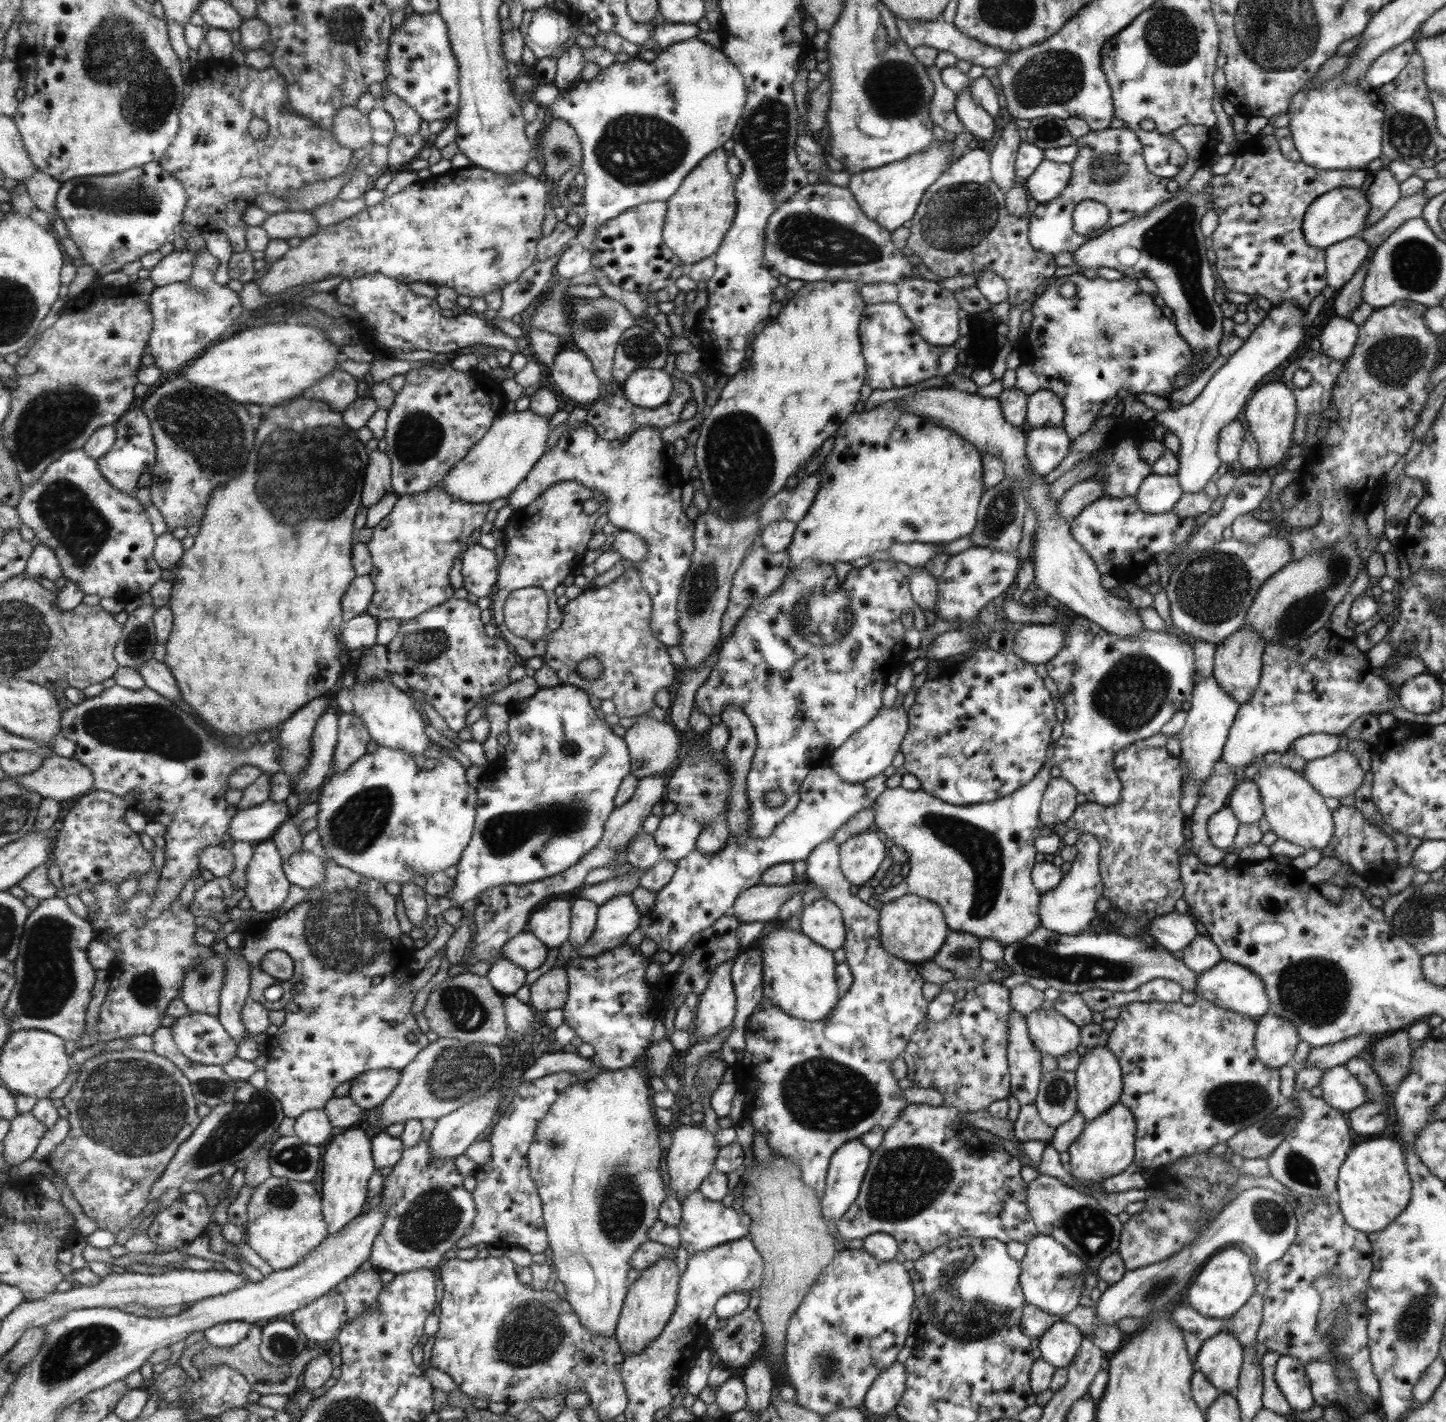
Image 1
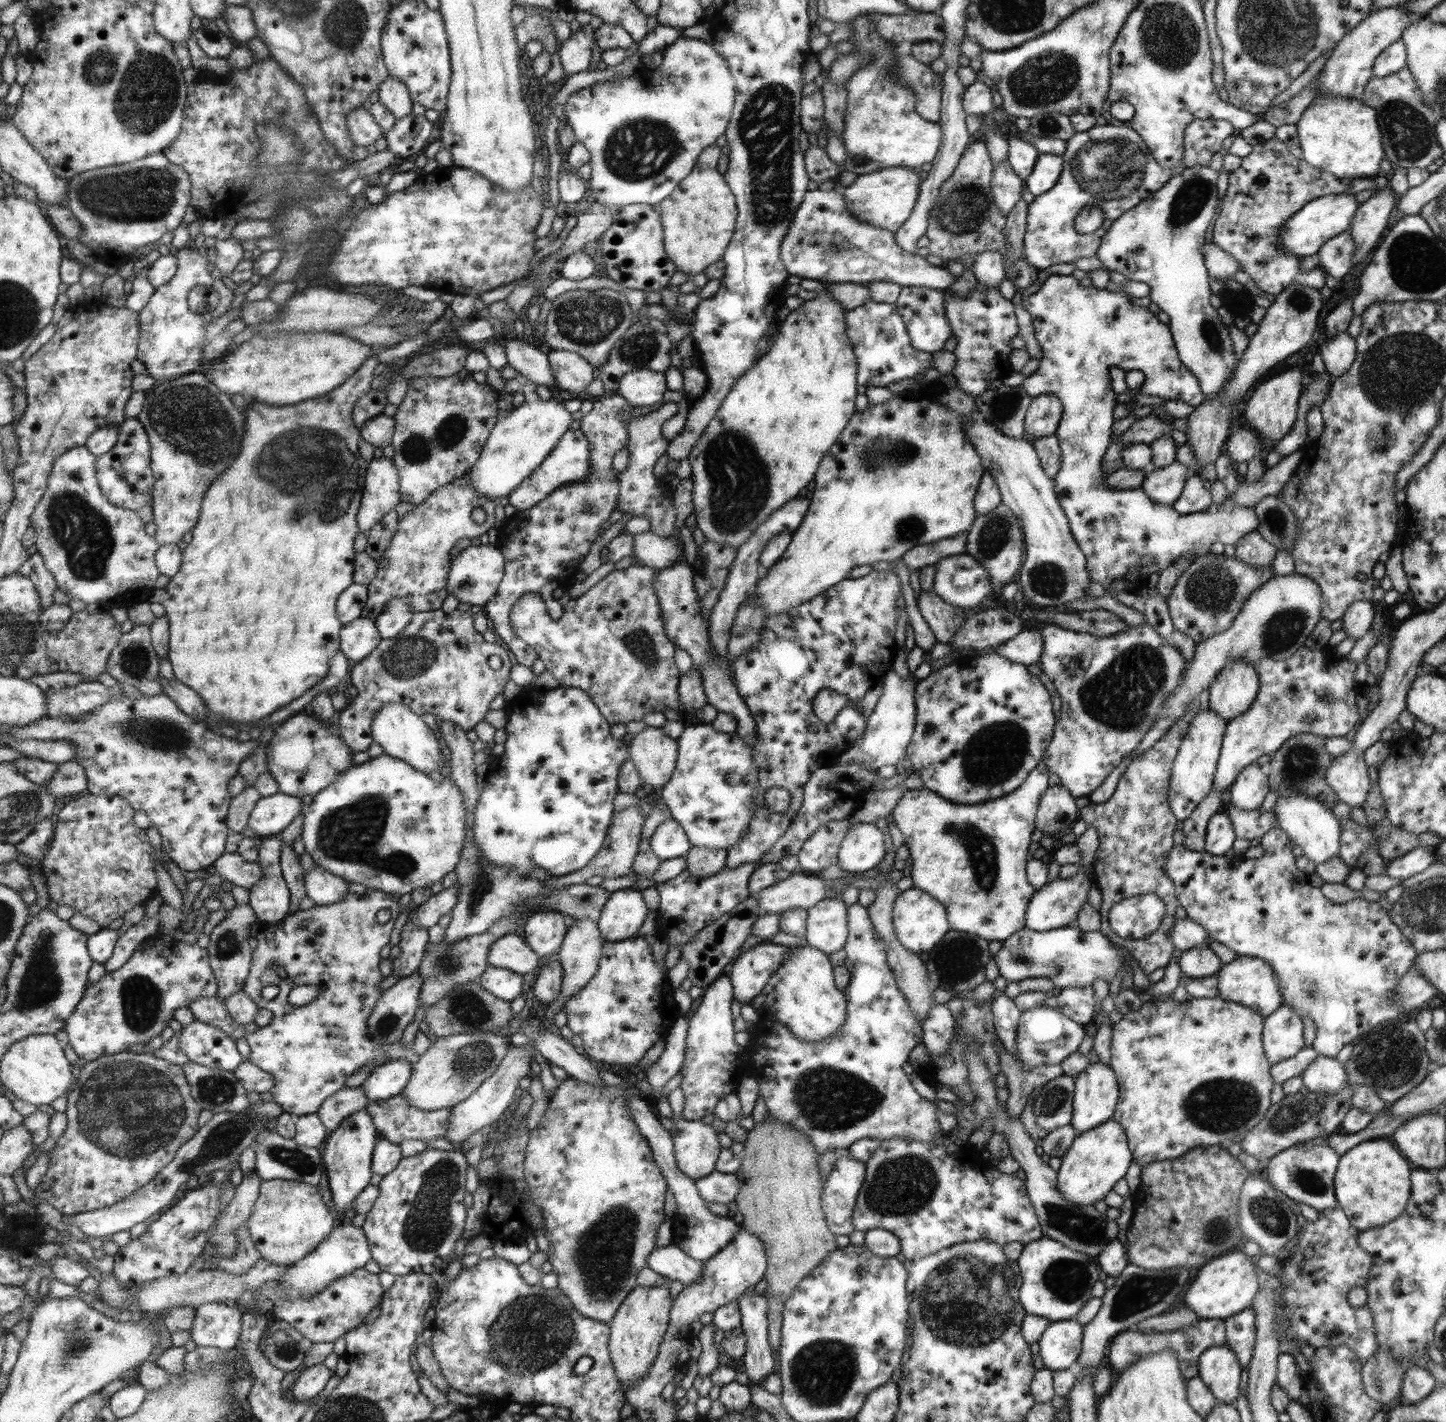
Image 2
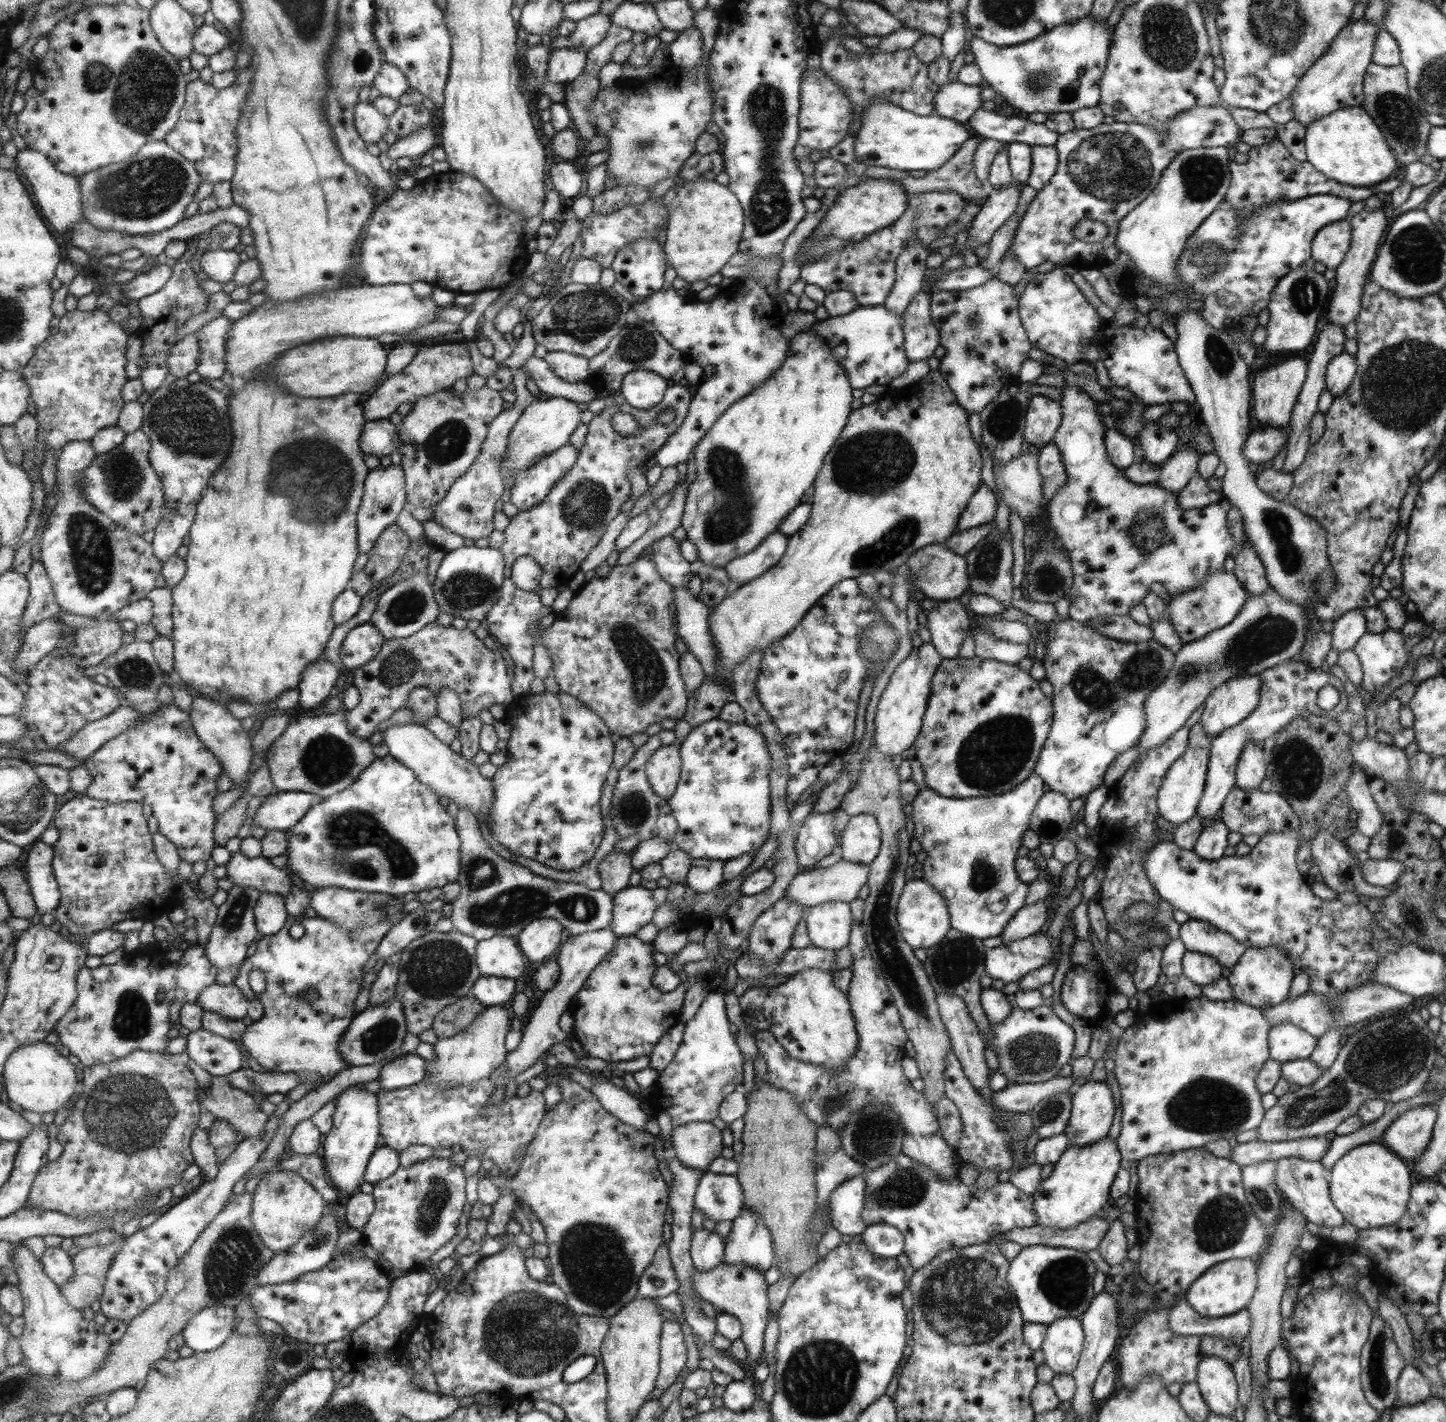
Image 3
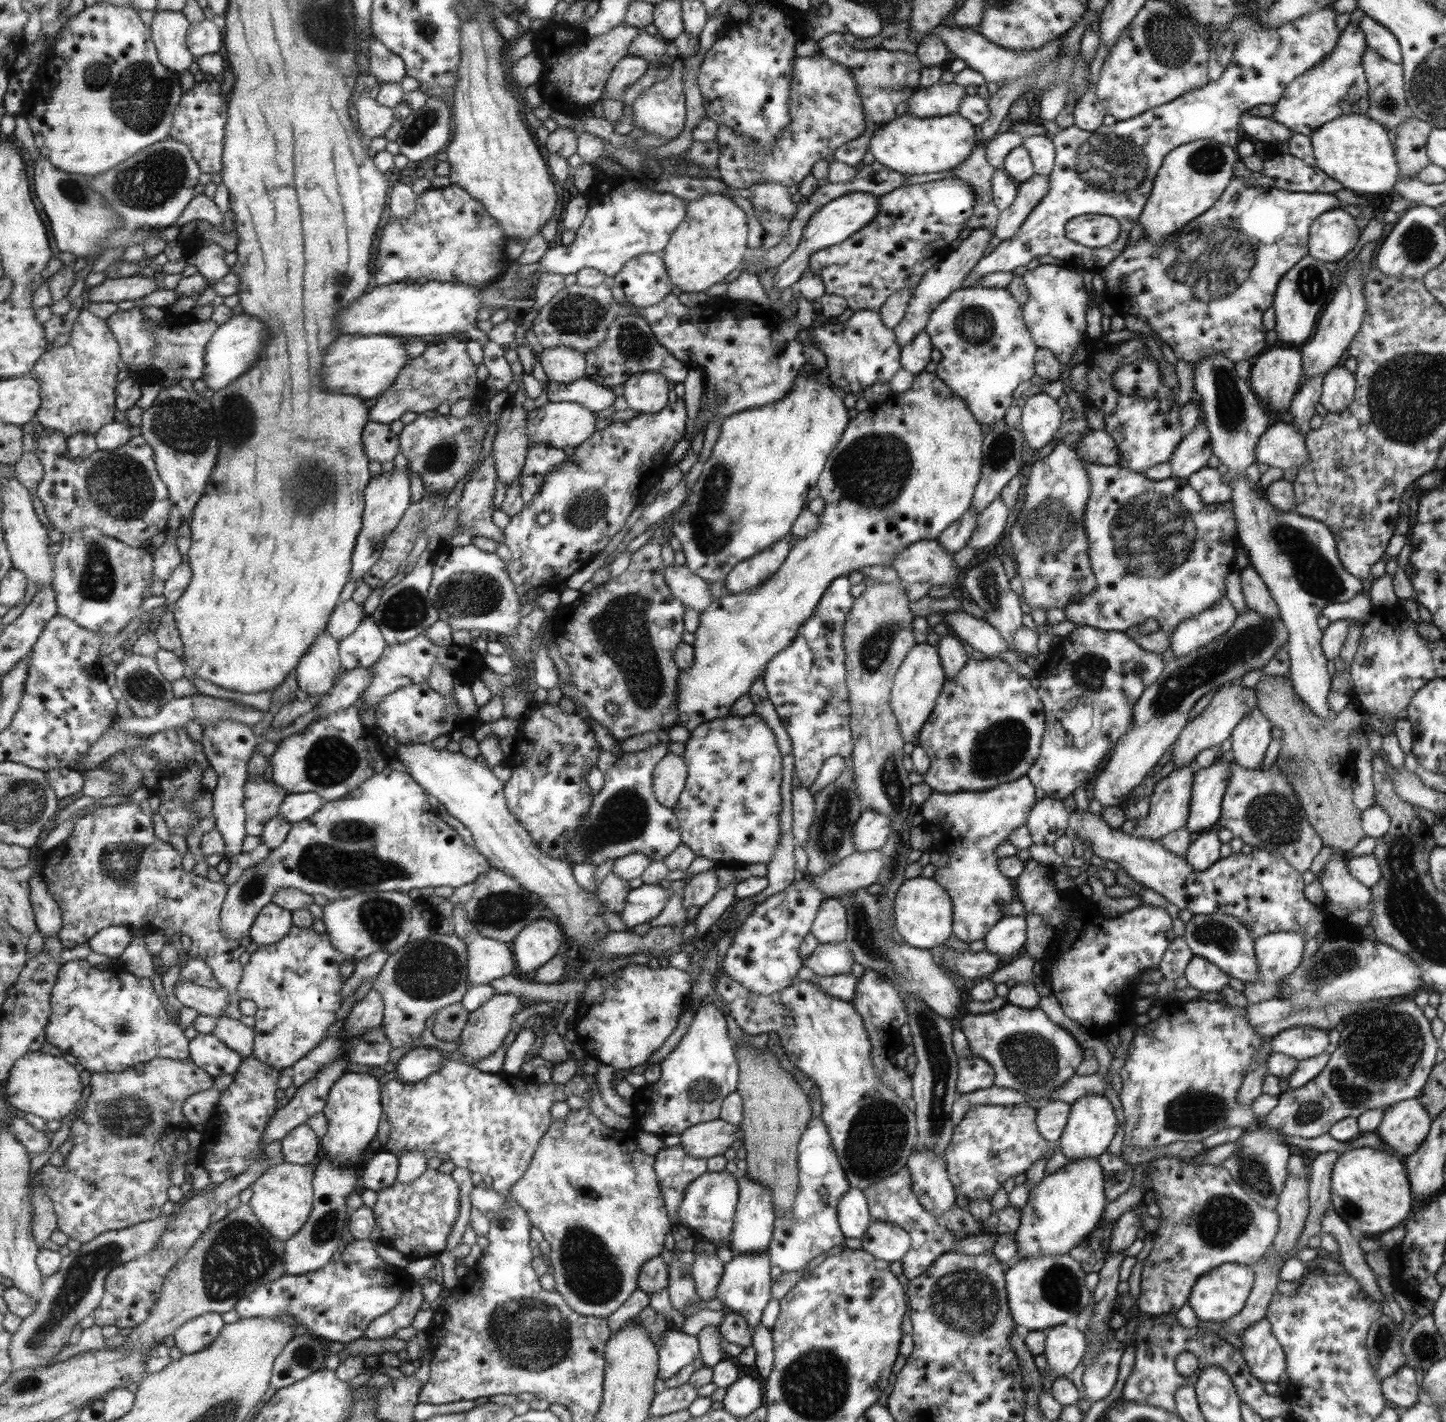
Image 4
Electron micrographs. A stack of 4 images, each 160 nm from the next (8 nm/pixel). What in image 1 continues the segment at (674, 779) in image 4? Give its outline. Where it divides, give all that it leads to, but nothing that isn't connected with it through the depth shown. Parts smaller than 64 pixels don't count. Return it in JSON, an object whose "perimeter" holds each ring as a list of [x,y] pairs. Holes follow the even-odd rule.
{"perimeter":[[[642,714],[623,737],[630,747],[631,773],[640,779],[667,772],[681,748],[677,730],[668,719],[659,721]]]}

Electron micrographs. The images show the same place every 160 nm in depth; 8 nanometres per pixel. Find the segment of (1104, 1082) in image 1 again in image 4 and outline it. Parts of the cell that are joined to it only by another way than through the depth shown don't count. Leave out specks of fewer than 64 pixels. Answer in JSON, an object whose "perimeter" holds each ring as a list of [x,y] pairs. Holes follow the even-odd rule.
{"perimeter":[[[1086,1094],[1070,1104],[1068,1117],[1057,1140],[1058,1150],[1065,1158],[1073,1162],[1080,1158],[1096,1158],[1103,1154],[1109,1146],[1109,1142],[1115,1136],[1115,1112],[1111,1110],[1111,1104],[1101,1094]]]}

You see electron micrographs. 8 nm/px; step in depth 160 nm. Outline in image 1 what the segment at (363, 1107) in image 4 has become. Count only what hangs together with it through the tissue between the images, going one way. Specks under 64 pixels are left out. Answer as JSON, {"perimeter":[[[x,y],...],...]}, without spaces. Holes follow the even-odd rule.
{"perimeter":[[[358,1126],[346,1129],[344,1133],[335,1136],[328,1144],[322,1166],[323,1174],[323,1214],[331,1233],[338,1233],[355,1218],[367,1212],[365,1200],[371,1177],[378,1170],[374,1161],[373,1138]]]}

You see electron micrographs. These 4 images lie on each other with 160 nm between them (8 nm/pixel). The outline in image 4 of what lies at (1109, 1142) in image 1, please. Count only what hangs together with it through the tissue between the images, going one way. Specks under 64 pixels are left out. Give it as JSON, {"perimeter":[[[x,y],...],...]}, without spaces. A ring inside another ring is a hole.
{"perimeter":[[[1080,1158],[1055,1172],[1044,1176],[1043,1180],[1028,1192],[1026,1203],[1020,1210],[1022,1220],[1013,1233],[1017,1245],[1016,1256],[1061,1256],[1071,1248],[1082,1244],[1099,1225],[1106,1209],[1103,1175],[1096,1158]]]}

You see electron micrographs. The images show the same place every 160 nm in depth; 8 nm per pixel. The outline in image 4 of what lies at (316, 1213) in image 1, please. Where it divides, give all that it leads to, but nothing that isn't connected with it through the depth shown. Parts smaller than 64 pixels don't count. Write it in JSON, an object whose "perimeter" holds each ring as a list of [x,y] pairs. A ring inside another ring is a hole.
{"perimeter":[[[283,1162],[269,1167],[251,1186],[253,1196],[249,1205],[271,1238],[287,1242],[305,1226],[314,1209],[315,1176],[314,1164]]]}

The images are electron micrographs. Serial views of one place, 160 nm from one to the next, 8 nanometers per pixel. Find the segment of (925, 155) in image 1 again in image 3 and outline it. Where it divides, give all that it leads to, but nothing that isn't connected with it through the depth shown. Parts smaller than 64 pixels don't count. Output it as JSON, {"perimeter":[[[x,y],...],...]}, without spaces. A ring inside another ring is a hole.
{"perimeter":[[[873,178],[863,180],[835,197],[832,206],[828,208],[825,215],[811,231],[812,240],[818,242],[826,236],[832,236],[839,240],[853,239],[858,241],[897,221],[906,209],[908,196],[906,190],[895,184],[894,180]]]}

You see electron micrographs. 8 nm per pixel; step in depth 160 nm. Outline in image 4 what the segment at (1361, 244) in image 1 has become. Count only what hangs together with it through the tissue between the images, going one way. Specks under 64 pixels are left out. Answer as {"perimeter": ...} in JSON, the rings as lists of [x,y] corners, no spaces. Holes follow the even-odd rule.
{"perimeter":[[[1341,208],[1326,210],[1310,225],[1308,255],[1336,263],[1355,246],[1359,229],[1355,220]]]}

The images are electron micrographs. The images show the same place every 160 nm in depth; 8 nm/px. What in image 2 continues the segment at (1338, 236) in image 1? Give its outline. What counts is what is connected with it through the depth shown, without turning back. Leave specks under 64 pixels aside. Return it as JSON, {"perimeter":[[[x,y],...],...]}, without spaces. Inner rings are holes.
{"perimeter":[[[1328,194],[1303,205],[1297,213],[1287,218],[1283,225],[1278,228],[1276,238],[1283,253],[1303,258],[1317,254],[1322,244],[1336,234],[1348,231],[1350,222],[1357,212],[1358,203],[1351,194]]]}

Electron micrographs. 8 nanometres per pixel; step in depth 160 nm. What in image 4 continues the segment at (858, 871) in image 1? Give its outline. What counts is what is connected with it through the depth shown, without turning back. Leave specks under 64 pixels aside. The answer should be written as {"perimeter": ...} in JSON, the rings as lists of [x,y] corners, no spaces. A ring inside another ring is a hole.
{"perimeter":[[[864,809],[852,830],[854,851],[881,849],[891,833],[890,818],[873,809]]]}

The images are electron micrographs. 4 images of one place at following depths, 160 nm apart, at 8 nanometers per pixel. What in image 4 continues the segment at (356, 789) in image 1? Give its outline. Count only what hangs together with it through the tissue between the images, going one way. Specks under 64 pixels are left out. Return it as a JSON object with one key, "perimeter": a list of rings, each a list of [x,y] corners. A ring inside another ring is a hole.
{"perimeter":[[[387,767],[381,774],[376,774],[373,778],[364,782],[357,790],[350,792],[338,801],[328,802],[317,814],[310,816],[307,820],[292,825],[288,838],[281,846],[274,848],[269,853],[269,856],[264,861],[258,862],[255,866],[248,868],[241,878],[230,886],[228,897],[223,905],[222,924],[223,934],[227,940],[231,942],[243,942],[243,938],[251,936],[251,928],[253,928],[257,917],[262,913],[262,910],[274,902],[278,890],[284,888],[297,888],[307,894],[323,894],[329,901],[339,900],[340,898],[351,898],[358,894],[363,894],[369,891],[381,891],[384,893],[390,892],[411,892],[413,888],[427,888],[427,886],[451,886],[459,888],[465,884],[475,882],[480,876],[492,870],[493,865],[483,853],[477,852],[475,846],[470,846],[457,835],[455,828],[449,826],[445,819],[439,814],[436,808],[431,808],[431,804],[427,802],[426,790],[421,786],[409,772],[400,772]]]}

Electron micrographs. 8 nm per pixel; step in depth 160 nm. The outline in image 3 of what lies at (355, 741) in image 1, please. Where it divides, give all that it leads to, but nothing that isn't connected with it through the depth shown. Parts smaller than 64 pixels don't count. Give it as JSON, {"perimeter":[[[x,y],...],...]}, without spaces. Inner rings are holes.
{"perimeter":[[[430,622],[425,628],[417,631],[407,638],[394,638],[386,640],[382,652],[369,664],[353,670],[353,685],[360,692],[360,702],[355,708],[348,711],[348,721],[353,734],[363,740],[369,740],[373,734],[379,732],[378,724],[387,720],[397,710],[405,708],[410,694],[419,687],[430,688],[435,694],[441,689],[455,691],[462,700],[462,710],[467,718],[478,716],[481,711],[495,706],[507,705],[515,700],[514,679],[507,670],[507,660],[498,651],[493,652],[479,640],[473,631],[465,628],[458,630],[452,625],[440,626],[437,622]]]}

